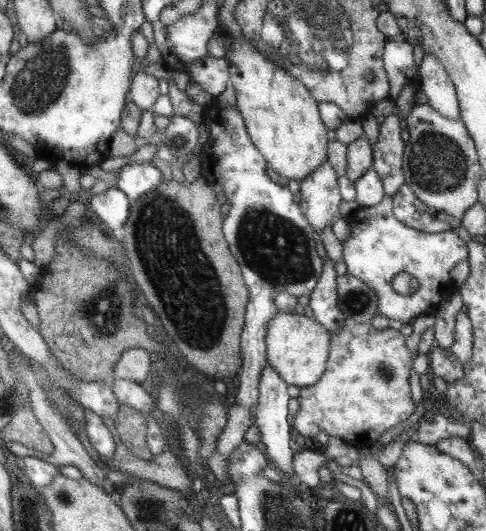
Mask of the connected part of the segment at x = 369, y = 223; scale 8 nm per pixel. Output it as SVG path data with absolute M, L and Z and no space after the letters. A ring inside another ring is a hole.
M394 196L385 198L374 207L360 207L347 218L350 234L342 241L343 261L347 274L355 276L378 297L379 314L389 320L400 320L412 324L424 315L436 314L448 295L458 289L452 278L452 269L468 258L467 243L454 231L430 234L409 226L394 216ZM400 273L411 274L418 282L418 288L410 295L401 295L392 282Z

